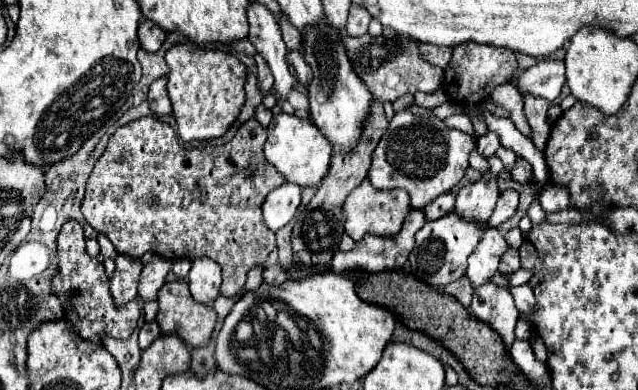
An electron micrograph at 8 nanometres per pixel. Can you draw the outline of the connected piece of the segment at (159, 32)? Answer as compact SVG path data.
M143 21L139 25L139 43L145 51L149 51L149 53L159 51L163 41L165 41L165 31L161 27L157 27L151 21Z

